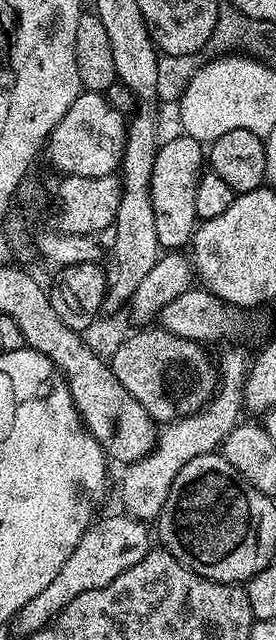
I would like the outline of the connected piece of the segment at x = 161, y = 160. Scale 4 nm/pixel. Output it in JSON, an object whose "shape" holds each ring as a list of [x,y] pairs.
{"shape":[[[187,136],[172,138],[163,143],[156,152],[154,160],[154,172],[150,176],[150,204],[154,206],[154,229],[158,232],[158,244],[168,252],[176,252],[181,248],[187,247],[191,243],[193,234],[196,233],[198,219],[194,200],[196,199],[196,189],[201,174],[206,170],[206,150],[198,140]]]}

